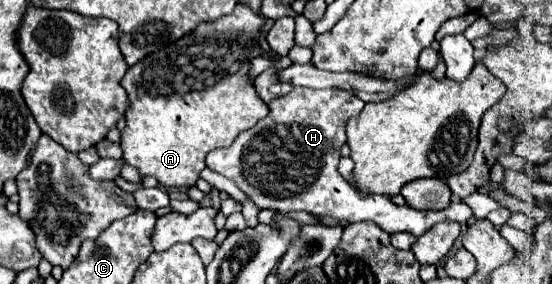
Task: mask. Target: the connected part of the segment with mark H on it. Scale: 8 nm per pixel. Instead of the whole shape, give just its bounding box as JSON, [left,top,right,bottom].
[207,88,473,236]

